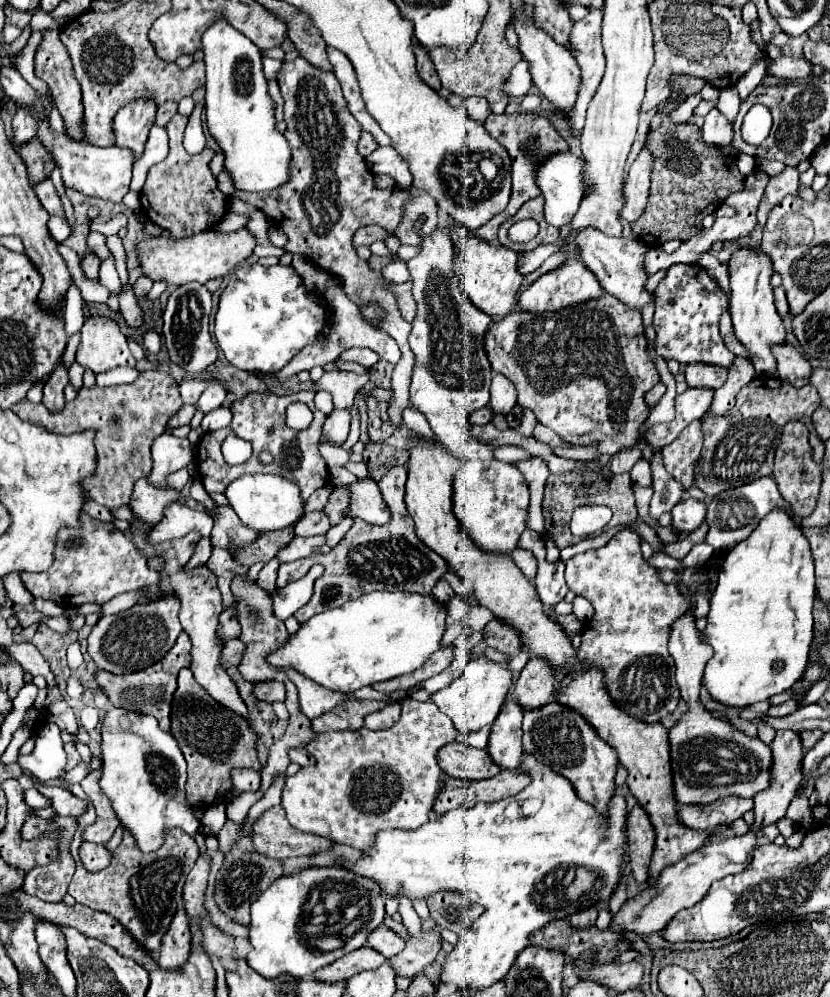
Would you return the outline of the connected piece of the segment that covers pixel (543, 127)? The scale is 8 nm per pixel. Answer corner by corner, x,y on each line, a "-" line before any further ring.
491,114
487,120
485,120
485,128
487,132
501,144
505,146
505,150
509,152
511,156
511,162
513,162
513,194
511,194
511,204
499,214
495,216
495,220
489,220
483,228
479,228
475,232
475,236
479,240
487,240
487,244
495,244
495,246
503,246
499,240
497,240
497,230
499,226
509,220
511,216
515,216
515,212
531,198
537,198
541,192
539,188
535,188
535,164
539,164
539,160
543,156
547,156
547,152
559,152
559,148
567,148
567,142
557,134
557,130
549,124
549,120
537,116
537,114
513,114
513,116
497,116
497,114

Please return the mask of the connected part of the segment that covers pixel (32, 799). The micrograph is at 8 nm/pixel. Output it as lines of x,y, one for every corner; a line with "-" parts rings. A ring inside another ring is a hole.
31,788
31,790
25,790
25,794
23,794
23,798
25,798
25,804
29,806
29,808
47,808
49,806
49,798
45,798
41,792
37,792
35,788

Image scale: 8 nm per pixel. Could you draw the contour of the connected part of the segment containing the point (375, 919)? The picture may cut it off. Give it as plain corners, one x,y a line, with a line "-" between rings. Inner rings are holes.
331,866
331,868
303,868
303,872
297,872
293,876
283,876
271,884
253,904
251,904
251,924
249,924
249,942
253,950
245,956
247,964
259,972
265,978
277,978
281,974
289,974
295,980
301,980
305,976
311,976
315,970
335,962
337,958
345,956
351,950
357,950
365,944
367,936
373,928
377,928
385,918
385,902
383,896
379,896
379,888
371,884
371,880
359,880
357,876
351,876
345,868
-
315,894
315,904
323,904
327,908
327,914
331,912
331,906
345,906
355,904
359,908
359,914
355,918
355,924
349,924
341,930
339,938
343,940
343,948
331,950
331,952
319,952
303,944
297,922
303,912
303,906
309,904
311,896

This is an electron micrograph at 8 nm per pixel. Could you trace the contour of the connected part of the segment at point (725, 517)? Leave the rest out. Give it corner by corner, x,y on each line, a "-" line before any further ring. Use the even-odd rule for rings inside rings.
759,478
751,484
745,484
741,488
733,488
731,492
721,492
719,496
713,496
707,508
707,522
709,522
709,534
705,538
707,544
711,544
715,550
731,550
735,544
739,544
741,540
745,540
761,522
761,518
765,514
769,514
773,508
779,508
783,512
787,512
791,518
793,508
783,500
783,496
779,494
777,486
773,484
773,478

